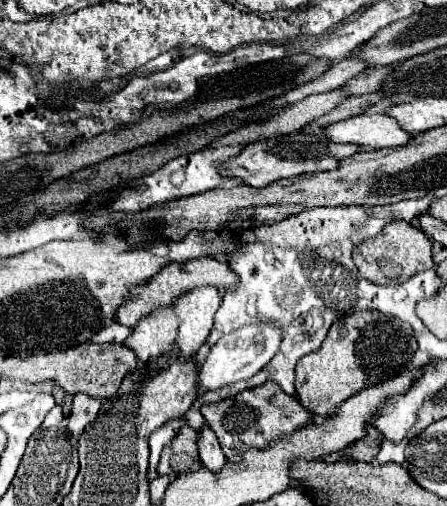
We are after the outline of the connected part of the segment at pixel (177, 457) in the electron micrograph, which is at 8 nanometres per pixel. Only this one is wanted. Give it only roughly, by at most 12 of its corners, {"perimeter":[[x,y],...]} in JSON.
{"perimeter":[[182,426],[162,450],[158,474],[182,476],[202,468],[198,432]]}

